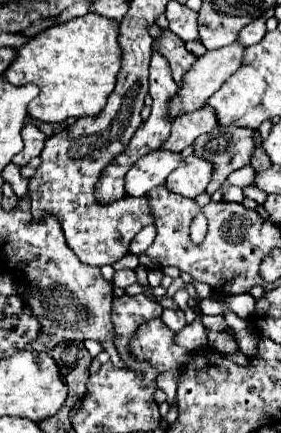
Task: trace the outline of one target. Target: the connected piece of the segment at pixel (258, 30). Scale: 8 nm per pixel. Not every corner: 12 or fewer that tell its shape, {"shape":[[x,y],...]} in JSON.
{"shape":[[265,18],[251,22],[241,30],[247,46],[261,42],[265,36]]}

